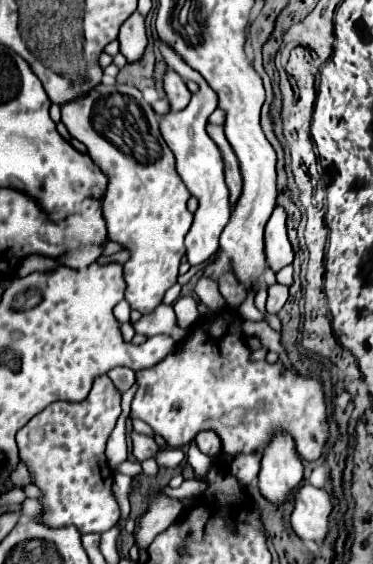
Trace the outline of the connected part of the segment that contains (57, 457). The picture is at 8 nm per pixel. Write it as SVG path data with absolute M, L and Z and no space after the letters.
M100 375L94 379L94 385L84 401L80 401L80 403L56 401L56 403L48 405L48 409L40 411L36 417L32 417L18 431L16 441L18 441L18 449L20 449L20 459L28 463L28 467L36 479L34 485L40 487L40 491L44 493L42 503L46 509L44 509L44 515L40 517L42 523L46 523L50 527L76 525L80 533L108 531L118 523L120 505L112 493L114 471L110 469L108 459L106 459L106 441L116 425L118 415L120 415L120 393L114 389L108 375Z

